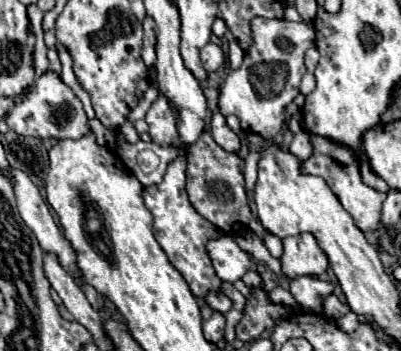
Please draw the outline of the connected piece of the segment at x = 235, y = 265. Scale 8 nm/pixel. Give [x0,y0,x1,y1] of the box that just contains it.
[207,234,251,284]

